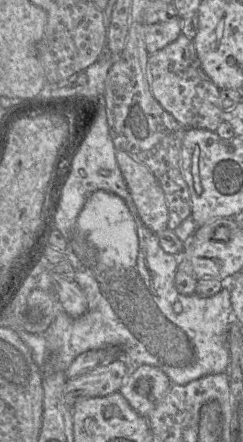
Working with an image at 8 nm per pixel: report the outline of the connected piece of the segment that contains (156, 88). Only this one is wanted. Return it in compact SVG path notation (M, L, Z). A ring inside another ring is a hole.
M183 33L166 47L150 54L148 81L153 96L164 110L185 128L216 131L222 121L220 89L203 71L193 40Z

